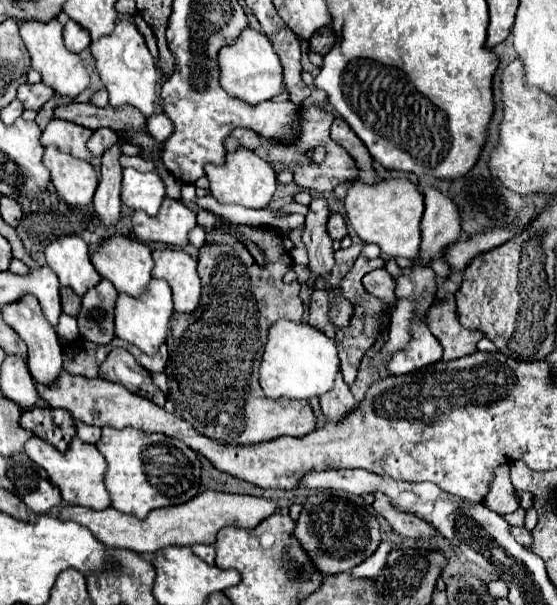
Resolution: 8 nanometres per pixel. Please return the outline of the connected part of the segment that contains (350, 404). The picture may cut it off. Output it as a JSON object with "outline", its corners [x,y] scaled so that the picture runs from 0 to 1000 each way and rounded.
{"outline":[[[614,620],[603,623],[603,636],[589,653],[575,656],[575,673],[585,689],[585,699],[607,699],[618,693],[625,683],[632,683],[646,666],[632,656],[628,640],[614,630]]]}

